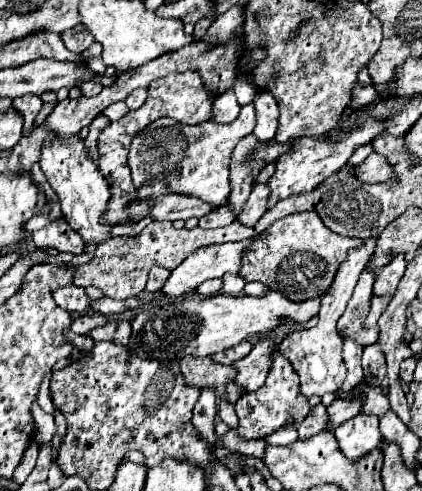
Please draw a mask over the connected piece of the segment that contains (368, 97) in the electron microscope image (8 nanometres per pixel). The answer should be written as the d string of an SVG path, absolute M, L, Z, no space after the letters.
M356 82L349 102L349 107L352 109L359 109L374 102L376 97L377 92L373 85L361 86L358 82Z

